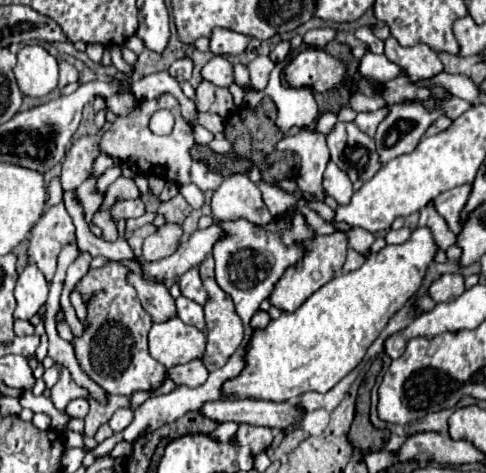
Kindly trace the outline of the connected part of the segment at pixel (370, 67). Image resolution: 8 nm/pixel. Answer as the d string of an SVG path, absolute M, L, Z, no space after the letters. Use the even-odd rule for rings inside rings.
M368 52L358 66L360 74L366 78L374 78L378 82L388 82L394 80L398 76L404 74L404 70L400 66L396 66L394 62L390 62L386 56L376 56L372 52Z

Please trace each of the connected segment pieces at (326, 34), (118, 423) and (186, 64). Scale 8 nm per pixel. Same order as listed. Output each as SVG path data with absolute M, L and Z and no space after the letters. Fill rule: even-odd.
M316 28L316 30L308 30L304 34L304 44L312 46L312 48L322 48L326 42L330 42L336 36L336 30L332 28Z
M118 408L112 414L112 418L108 420L108 424L110 424L110 428L114 432L120 432L120 430L124 430L132 422L132 418L134 418L134 410L132 408Z
M180 58L180 60L176 60L176 62L168 68L170 76L174 76L178 82L186 82L186 80L190 80L192 70L194 70L194 62L192 62L190 58Z

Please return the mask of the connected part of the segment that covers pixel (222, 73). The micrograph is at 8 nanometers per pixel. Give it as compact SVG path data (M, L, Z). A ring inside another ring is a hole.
M214 56L210 62L206 62L204 68L200 70L200 74L204 80L208 80L216 86L230 86L234 82L232 64L222 56Z

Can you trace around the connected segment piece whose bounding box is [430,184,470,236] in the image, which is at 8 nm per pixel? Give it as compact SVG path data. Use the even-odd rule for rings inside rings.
M464 184L464 186L456 186L452 190L446 190L442 194L438 194L430 204L436 208L436 212L448 222L450 230L458 236L460 230L462 230L462 224L458 220L460 216L460 210L462 206L466 204L466 198L470 194L470 186Z

